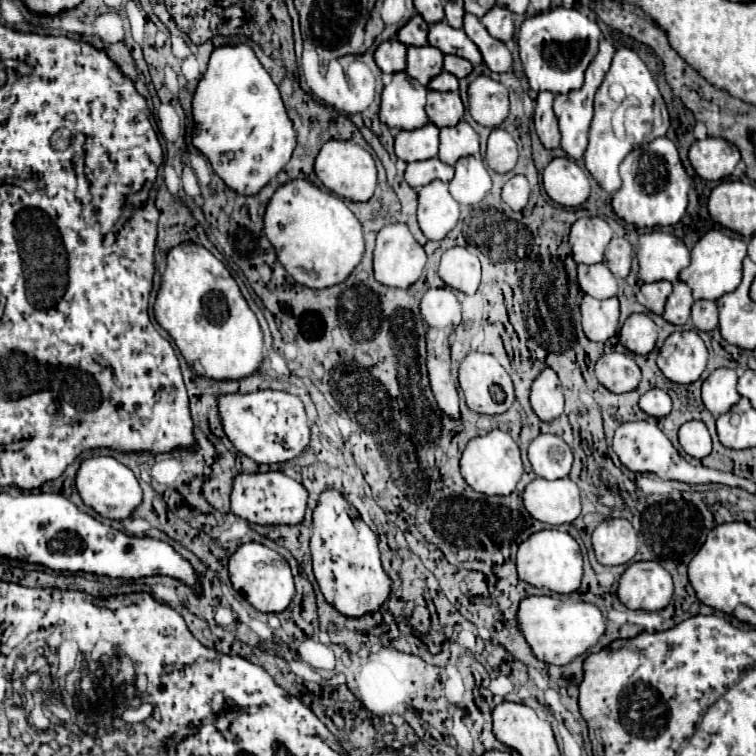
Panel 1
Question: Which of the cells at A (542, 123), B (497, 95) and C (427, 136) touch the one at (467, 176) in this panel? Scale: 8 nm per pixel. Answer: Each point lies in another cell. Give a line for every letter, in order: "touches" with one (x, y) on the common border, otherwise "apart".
A: apart
B: apart
C: apart

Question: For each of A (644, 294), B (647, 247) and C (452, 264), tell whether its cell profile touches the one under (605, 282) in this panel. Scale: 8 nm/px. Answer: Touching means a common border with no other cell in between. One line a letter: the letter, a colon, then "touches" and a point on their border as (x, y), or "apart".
A: apart
B: apart
C: apart

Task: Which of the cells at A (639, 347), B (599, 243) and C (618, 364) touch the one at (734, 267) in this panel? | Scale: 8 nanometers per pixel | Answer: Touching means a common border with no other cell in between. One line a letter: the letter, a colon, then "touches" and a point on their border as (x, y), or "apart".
A: apart
B: apart
C: apart

